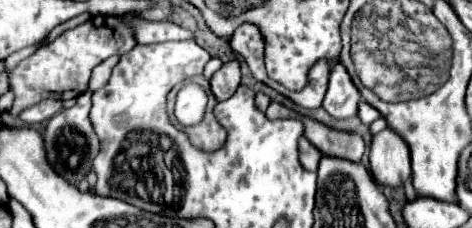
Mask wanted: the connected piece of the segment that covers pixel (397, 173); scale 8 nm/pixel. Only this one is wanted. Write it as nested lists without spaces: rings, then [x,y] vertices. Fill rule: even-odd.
[[[386,127],[374,135],[370,145],[370,169],[378,185],[400,187],[412,173],[410,147],[404,139]]]

